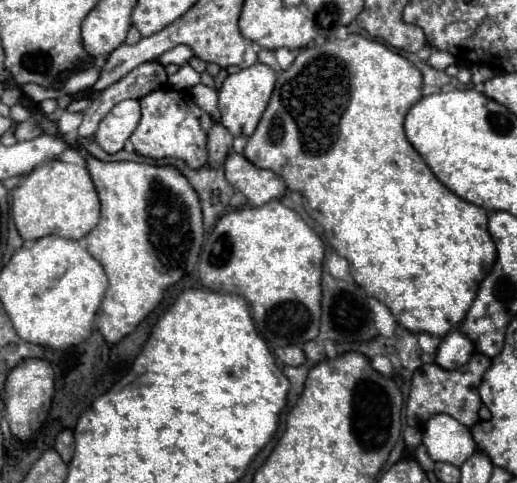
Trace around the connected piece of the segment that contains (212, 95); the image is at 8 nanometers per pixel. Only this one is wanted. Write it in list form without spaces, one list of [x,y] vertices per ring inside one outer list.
[[[198,84],[192,88],[192,96],[194,96],[194,102],[204,108],[204,110],[210,110],[210,114],[214,118],[218,118],[218,110],[216,110],[216,90],[214,88],[208,88],[204,84]]]

